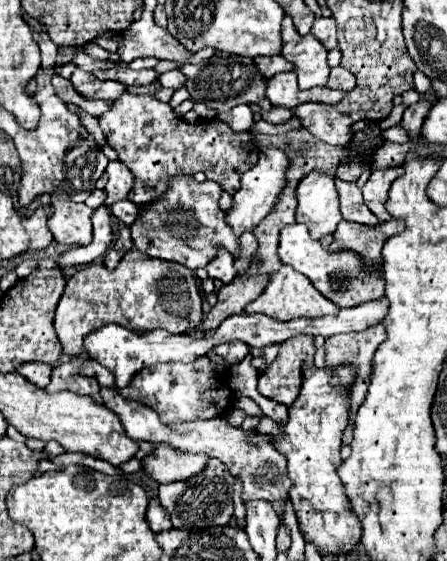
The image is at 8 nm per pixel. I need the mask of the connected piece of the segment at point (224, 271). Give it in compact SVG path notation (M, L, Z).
M220 253L214 261L210 261L206 265L206 271L212 279L218 279L222 283L232 283L236 277L236 269L234 269L234 257L230 257L228 253Z

